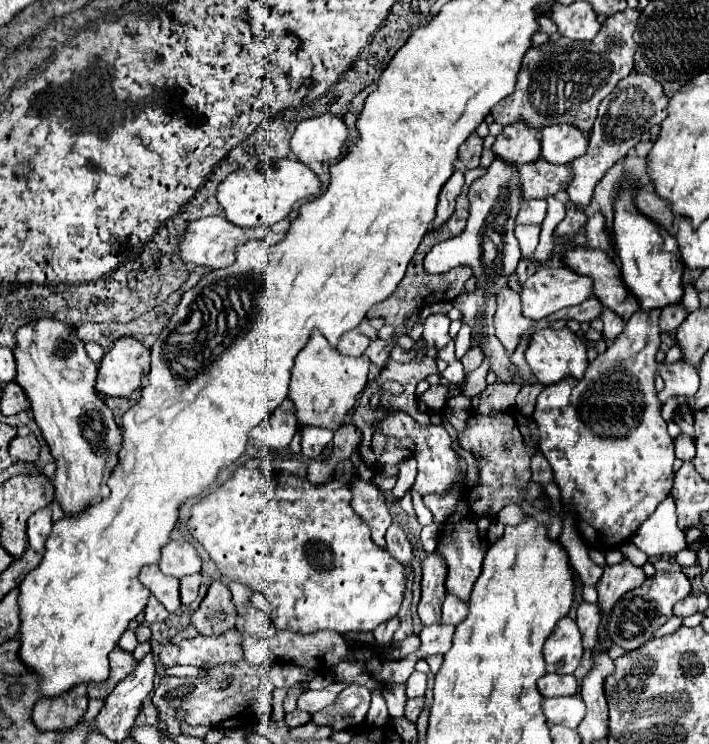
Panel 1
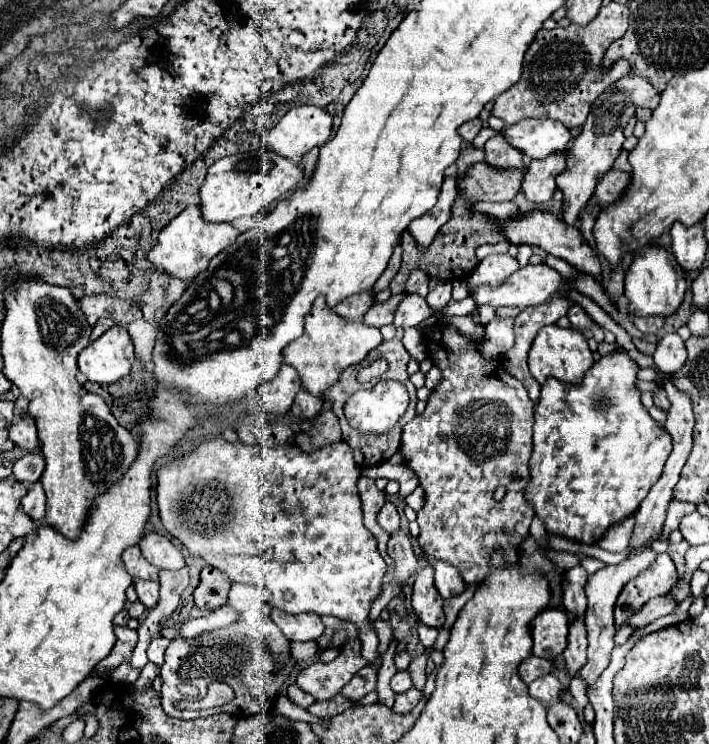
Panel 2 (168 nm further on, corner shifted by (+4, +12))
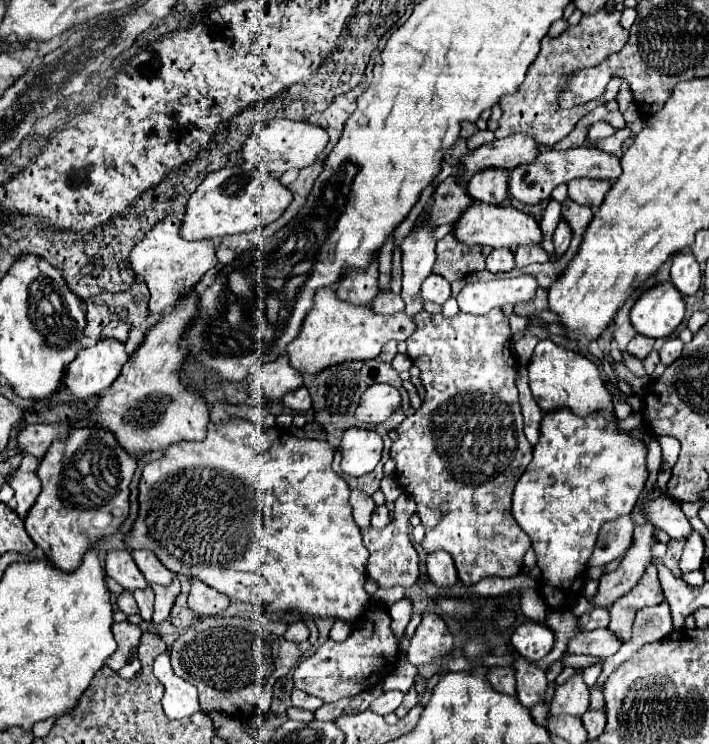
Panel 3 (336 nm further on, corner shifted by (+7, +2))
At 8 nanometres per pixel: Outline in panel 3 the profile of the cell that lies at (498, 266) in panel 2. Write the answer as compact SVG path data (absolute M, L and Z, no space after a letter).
M493 250L487 256L487 270L489 272L511 272L515 268L515 260L511 250Z

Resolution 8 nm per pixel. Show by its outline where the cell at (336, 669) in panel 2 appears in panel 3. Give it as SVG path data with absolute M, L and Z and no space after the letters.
M371 606L371 610L367 610L367 622L363 622L359 630L353 630L343 644L327 640L295 668L295 688L323 702L337 702L341 698L355 696L375 686L385 674L389 674L395 668L399 658L399 648L395 644L389 622L391 616L387 610Z

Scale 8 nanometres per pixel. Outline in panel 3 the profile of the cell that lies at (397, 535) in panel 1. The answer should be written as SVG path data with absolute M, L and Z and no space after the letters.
M383 504L383 506L377 506L373 516L371 516L371 526L373 528L383 528L383 526L389 526L391 524L391 516L389 516L389 508Z

